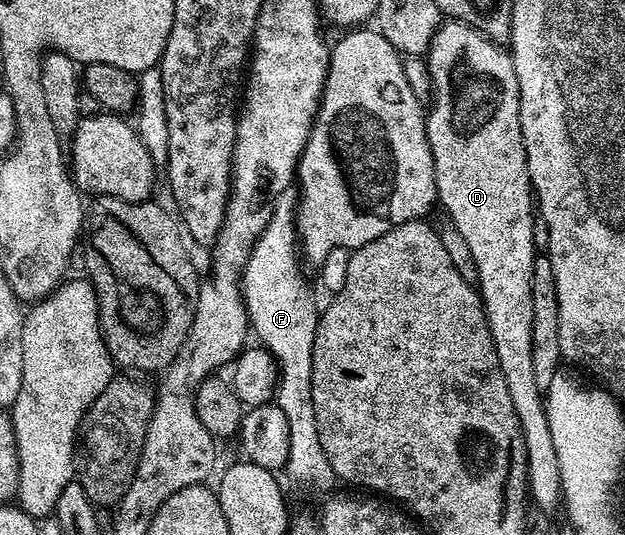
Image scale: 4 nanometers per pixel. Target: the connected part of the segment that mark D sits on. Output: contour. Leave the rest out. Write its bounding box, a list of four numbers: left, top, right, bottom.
[425,21,562,511]

